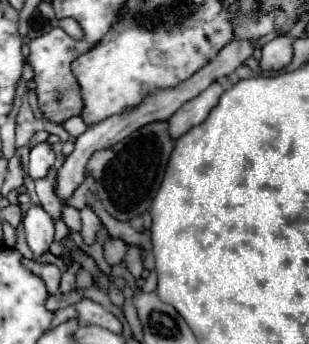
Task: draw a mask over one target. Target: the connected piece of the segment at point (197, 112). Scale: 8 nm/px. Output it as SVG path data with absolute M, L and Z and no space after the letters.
M212 82L212 86L208 86L208 90L200 92L196 98L184 102L184 106L176 114L172 114L172 118L168 120L170 122L170 136L176 140L182 134L186 134L190 128L204 122L206 116L210 114L210 110L218 104L222 92L224 92L222 84Z

